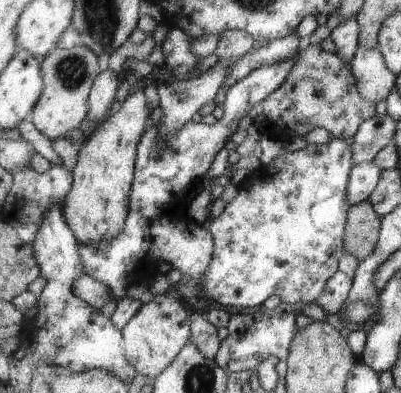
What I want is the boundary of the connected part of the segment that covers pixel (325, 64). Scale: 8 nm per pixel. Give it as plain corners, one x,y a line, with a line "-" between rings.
319,44
302,49
286,82
248,112
262,135
286,144
314,128
325,128
330,136
339,139
354,137
362,123
376,115
376,103
368,102
360,94
351,64
337,53
322,50

